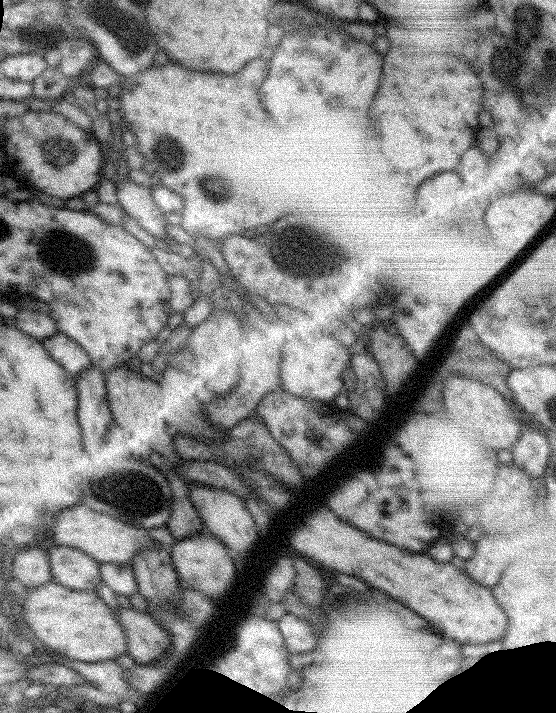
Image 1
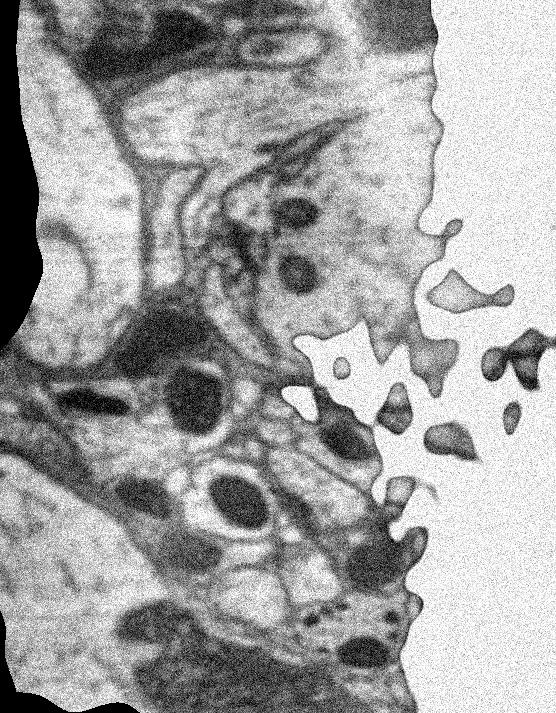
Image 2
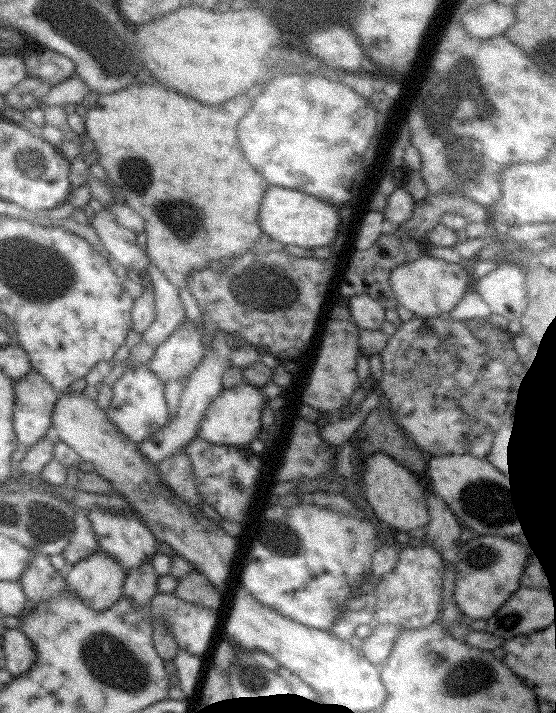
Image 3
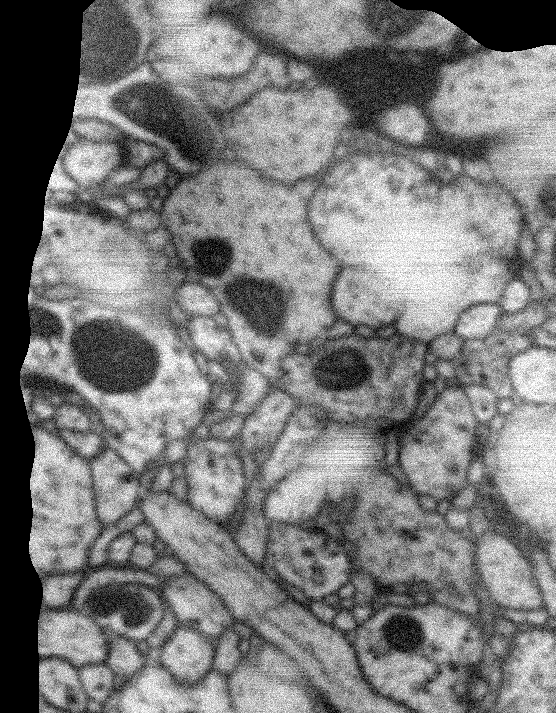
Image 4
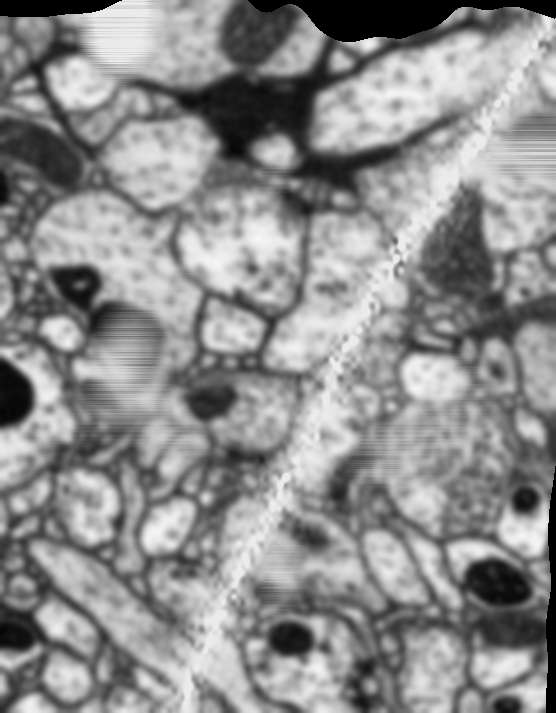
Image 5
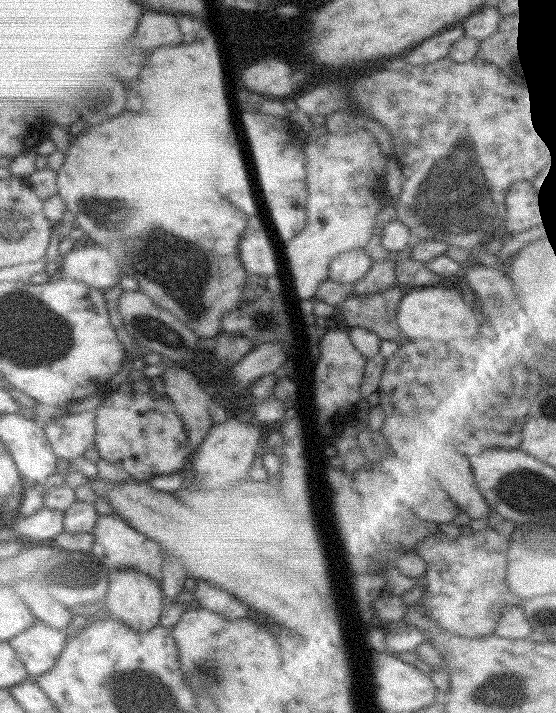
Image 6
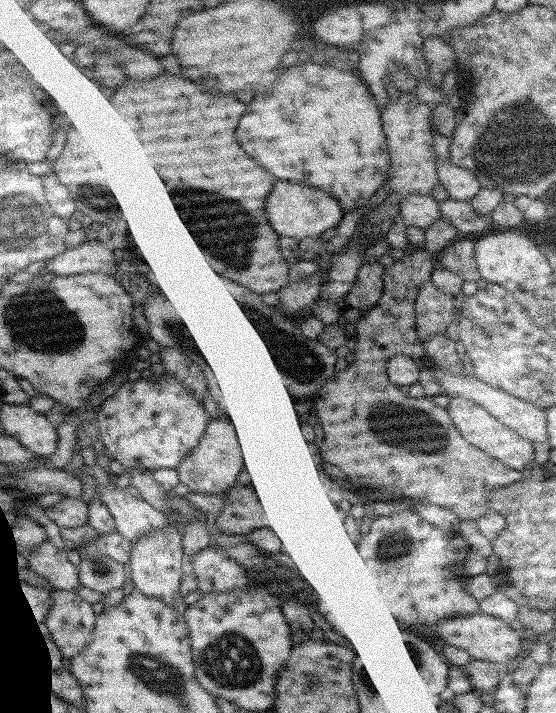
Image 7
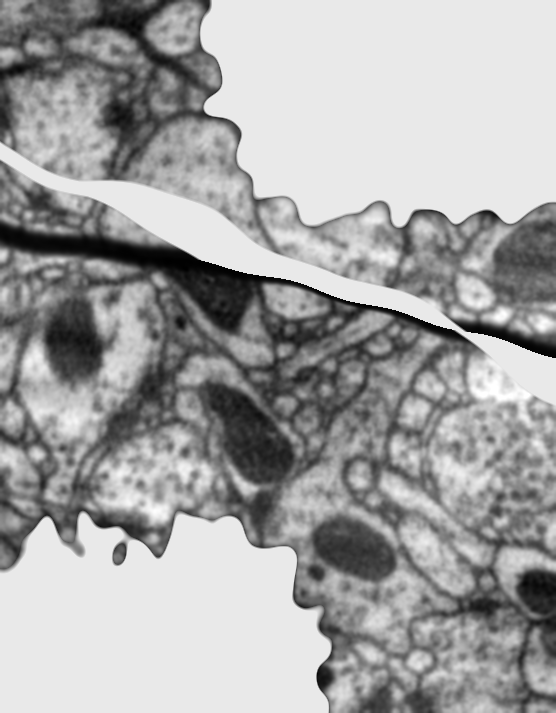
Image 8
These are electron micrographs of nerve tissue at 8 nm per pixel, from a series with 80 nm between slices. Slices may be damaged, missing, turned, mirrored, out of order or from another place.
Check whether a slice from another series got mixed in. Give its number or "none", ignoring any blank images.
2

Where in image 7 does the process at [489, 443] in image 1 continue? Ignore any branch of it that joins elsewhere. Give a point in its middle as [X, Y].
[477, 426]

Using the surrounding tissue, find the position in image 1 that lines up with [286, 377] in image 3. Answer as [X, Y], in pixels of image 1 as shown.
[355, 323]

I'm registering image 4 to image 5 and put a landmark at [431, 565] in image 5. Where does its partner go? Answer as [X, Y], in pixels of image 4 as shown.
[540, 565]

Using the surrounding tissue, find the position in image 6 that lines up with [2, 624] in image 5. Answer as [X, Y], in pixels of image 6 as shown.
[66, 563]

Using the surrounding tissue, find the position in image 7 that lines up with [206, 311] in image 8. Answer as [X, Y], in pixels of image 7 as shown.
[212, 251]

